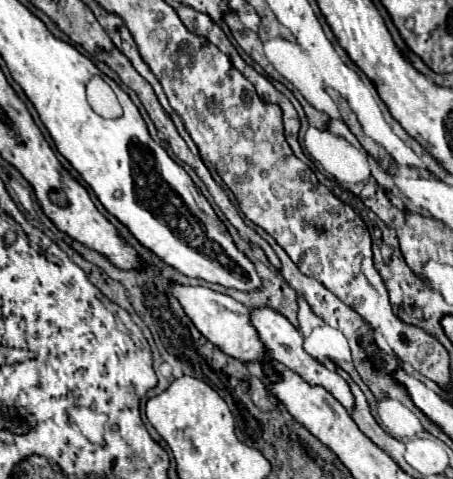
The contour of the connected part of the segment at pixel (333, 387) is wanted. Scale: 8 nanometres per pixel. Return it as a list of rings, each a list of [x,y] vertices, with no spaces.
[[[264,305],[264,307],[252,307],[250,309],[250,323],[254,325],[256,333],[258,333],[258,339],[262,341],[262,345],[268,349],[268,353],[280,361],[282,365],[286,365],[288,369],[296,371],[304,381],[308,381],[310,385],[320,385],[324,387],[328,393],[332,393],[348,411],[354,407],[354,397],[350,393],[350,387],[348,383],[336,373],[336,371],[330,371],[326,369],[322,363],[318,363],[316,359],[312,359],[306,351],[304,351],[304,339],[302,339],[302,333],[278,311],[274,311],[272,307]]]

